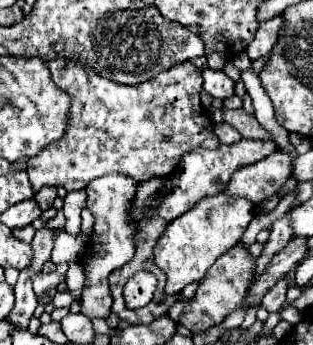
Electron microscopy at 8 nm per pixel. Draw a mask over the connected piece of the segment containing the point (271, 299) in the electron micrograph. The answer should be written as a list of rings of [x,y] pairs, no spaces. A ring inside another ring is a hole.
[[[282,278],[262,300],[262,308],[268,310],[268,312],[278,312],[284,304],[284,298],[286,298],[286,290],[288,290],[288,278]]]

